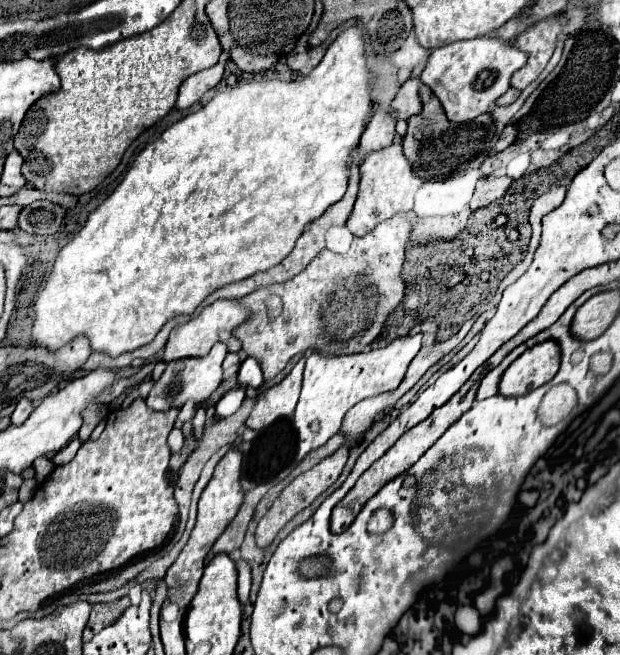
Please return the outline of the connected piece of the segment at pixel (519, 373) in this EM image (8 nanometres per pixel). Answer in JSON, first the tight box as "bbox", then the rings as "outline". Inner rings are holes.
{"bbox":[499,341,559,397],"outline":[[[545,341],[527,349],[503,373],[499,395],[517,397],[545,385],[559,369],[559,355],[559,345],[555,341]]]}

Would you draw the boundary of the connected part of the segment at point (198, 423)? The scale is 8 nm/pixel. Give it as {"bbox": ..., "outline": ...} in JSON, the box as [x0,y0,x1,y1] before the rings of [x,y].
{"bbox":[192,406,206,442],"outline":[[[200,406],[198,407],[192,421],[194,434],[197,439],[197,442],[199,442],[203,436],[205,419],[206,419],[206,410],[204,407]]]}

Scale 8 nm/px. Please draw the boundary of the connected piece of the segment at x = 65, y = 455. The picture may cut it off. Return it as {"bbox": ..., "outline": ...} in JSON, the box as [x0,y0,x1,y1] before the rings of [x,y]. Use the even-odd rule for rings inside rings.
{"bbox":[53,437,81,465],"outline":[[[75,437],[67,447],[63,447],[63,449],[53,457],[55,465],[65,465],[65,463],[69,463],[69,461],[75,457],[75,453],[77,453],[79,447],[81,447],[81,441]]]}

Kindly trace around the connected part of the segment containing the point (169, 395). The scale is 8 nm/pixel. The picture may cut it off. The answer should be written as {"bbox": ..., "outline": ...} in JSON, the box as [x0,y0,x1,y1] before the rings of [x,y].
{"bbox":[145,343,227,411],"outline":[[[215,343],[213,349],[203,355],[203,357],[187,357],[187,359],[179,359],[179,361],[171,361],[167,363],[165,373],[161,375],[161,379],[153,385],[149,397],[145,399],[145,403],[149,405],[149,409],[153,411],[167,411],[167,409],[179,409],[183,407],[187,401],[195,401],[195,403],[203,403],[223,381],[223,369],[221,363],[227,355],[227,345],[225,343]]]}

